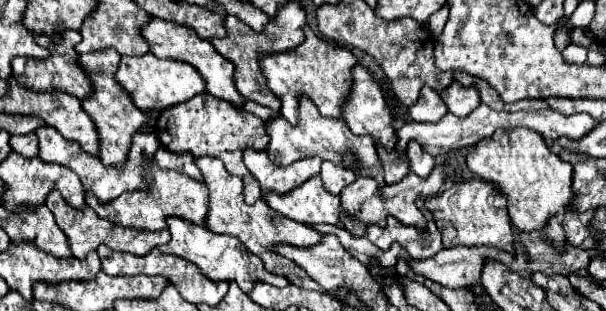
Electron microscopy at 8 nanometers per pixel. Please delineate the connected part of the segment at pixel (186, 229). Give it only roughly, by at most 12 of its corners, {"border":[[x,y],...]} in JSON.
{"border":[[167,217],[159,251],[195,263],[213,281],[289,285],[237,237]]}

